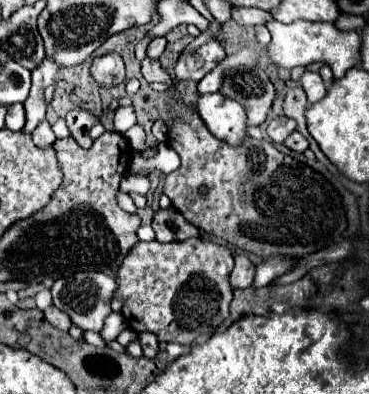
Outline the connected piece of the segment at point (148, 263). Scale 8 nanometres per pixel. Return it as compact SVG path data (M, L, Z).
M189 238L185 242L139 242L123 260L117 284L119 292L115 298L123 298L123 316L127 326L135 332L153 332L161 342L177 344L197 344L199 338L207 332L213 332L229 318L229 302L233 298L233 288L227 284L231 272L233 256L225 246L219 246L209 240Z

